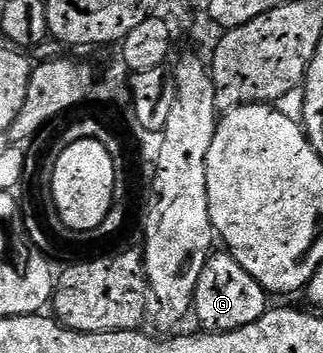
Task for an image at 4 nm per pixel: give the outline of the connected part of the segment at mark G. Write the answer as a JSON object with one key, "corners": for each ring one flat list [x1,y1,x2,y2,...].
{"corners":[[229,253,211,254,204,265,204,273,200,273,200,281,194,294,193,318,198,318,198,327,203,331,231,331,244,325,252,325,252,321,260,321,260,317,268,309,268,292,264,290]]}

